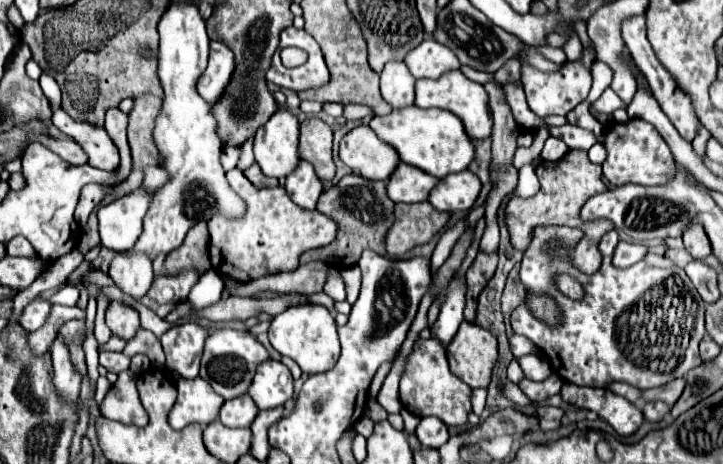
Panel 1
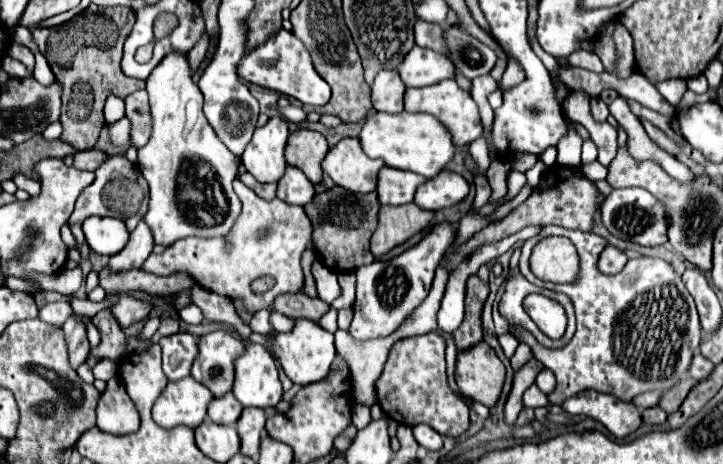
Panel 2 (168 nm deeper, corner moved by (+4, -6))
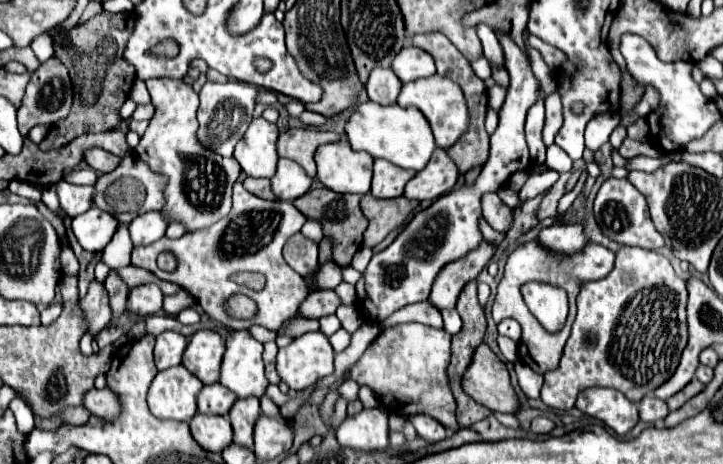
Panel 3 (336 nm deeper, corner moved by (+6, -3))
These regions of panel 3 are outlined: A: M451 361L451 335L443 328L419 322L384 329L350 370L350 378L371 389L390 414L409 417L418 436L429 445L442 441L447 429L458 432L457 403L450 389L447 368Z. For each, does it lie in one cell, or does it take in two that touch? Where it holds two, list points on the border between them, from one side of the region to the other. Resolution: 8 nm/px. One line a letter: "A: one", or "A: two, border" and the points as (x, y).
A: two, border (409, 418), (417, 413), (427, 414), (446, 429)

